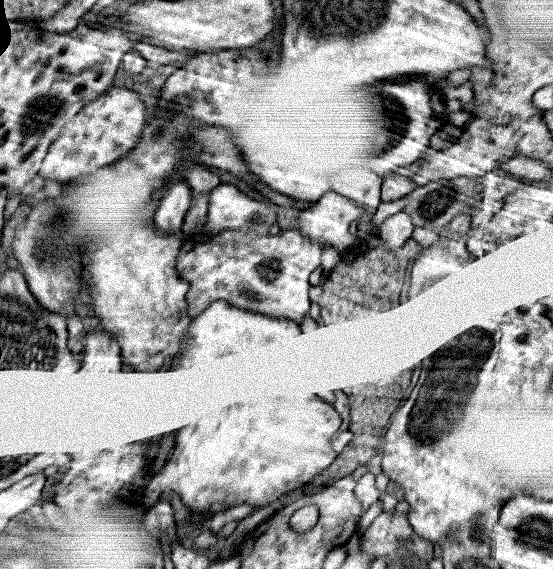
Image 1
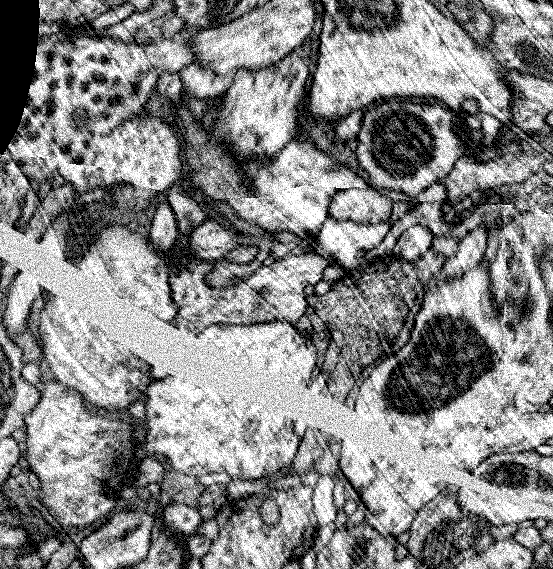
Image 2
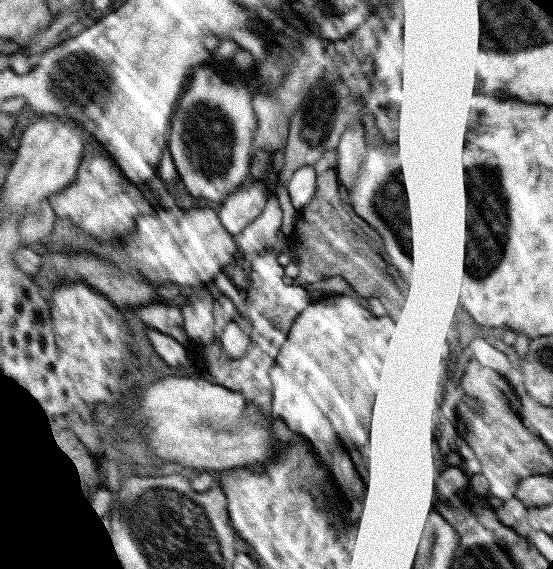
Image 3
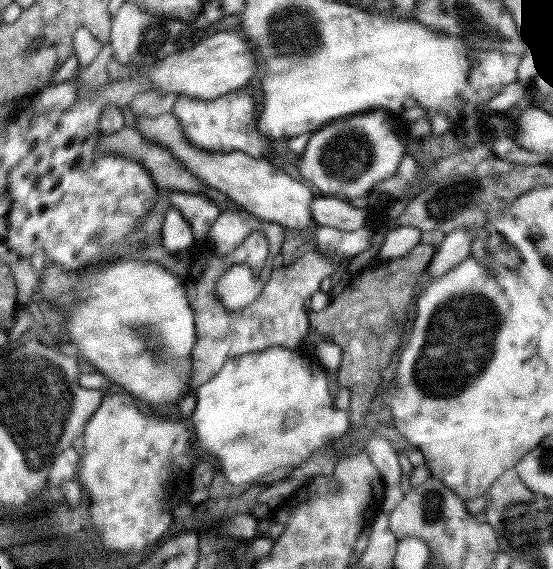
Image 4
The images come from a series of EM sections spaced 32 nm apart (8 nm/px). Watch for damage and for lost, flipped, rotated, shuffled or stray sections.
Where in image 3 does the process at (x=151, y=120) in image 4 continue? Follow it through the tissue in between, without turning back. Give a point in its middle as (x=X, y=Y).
(x=192, y=249)

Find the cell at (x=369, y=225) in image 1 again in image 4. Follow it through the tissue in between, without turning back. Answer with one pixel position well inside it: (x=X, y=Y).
(x=329, y=212)

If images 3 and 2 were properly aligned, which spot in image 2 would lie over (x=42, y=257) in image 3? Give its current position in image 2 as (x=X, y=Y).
(x=179, y=97)

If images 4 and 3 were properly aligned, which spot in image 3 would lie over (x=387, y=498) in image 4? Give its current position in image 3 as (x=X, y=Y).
(x=514, y=386)

